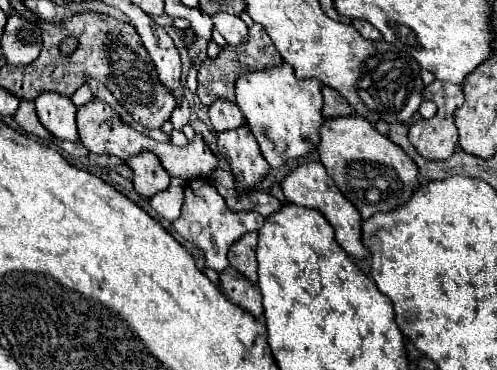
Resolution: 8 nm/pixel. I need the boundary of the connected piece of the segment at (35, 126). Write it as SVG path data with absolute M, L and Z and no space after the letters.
M20 101L20 107L14 115L16 123L30 135L36 135L40 139L52 139L52 135L44 129L44 125L38 121L38 115L36 115L36 109L34 109L34 101Z

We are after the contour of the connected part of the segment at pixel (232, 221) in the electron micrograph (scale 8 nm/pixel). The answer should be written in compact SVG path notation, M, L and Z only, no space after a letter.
M194 179L186 185L184 189L184 205L182 205L182 215L172 223L172 227L190 243L198 245L204 251L206 257L206 267L214 269L214 271L222 271L224 267L228 267L228 249L230 245L234 245L244 233L250 231L258 231L264 225L264 217L256 211L240 211L234 213L226 207L226 201L222 199L222 195L206 181L206 179Z

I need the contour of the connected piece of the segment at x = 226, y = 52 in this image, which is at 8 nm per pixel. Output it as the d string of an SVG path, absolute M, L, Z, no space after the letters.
M254 25L250 29L250 37L246 43L236 45L236 47L224 47L220 49L220 55L216 59L206 59L200 69L198 69L198 97L200 101L210 107L214 101L224 99L224 101L232 101L234 103L234 83L238 77L242 77L244 73L250 71L260 71L260 69L270 69L284 63L280 53L274 49L274 43L270 41L266 29L262 25Z

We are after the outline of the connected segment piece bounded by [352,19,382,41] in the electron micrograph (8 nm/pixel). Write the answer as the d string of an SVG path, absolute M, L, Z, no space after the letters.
M356 19L356 21L352 21L352 25L358 29L358 33L360 35L364 35L366 39L382 39L382 33L380 31L376 31L370 23L366 23L366 21L360 21L360 19Z

